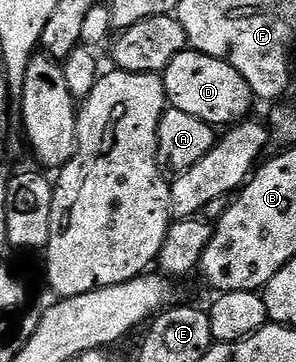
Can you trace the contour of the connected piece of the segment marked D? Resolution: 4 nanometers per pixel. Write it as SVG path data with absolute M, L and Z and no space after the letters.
M192 49L181 51L167 65L163 72L165 98L169 107L183 109L199 121L207 121L215 129L225 129L250 118L249 110L255 104L255 96L247 81L231 69L228 61L207 57Z

